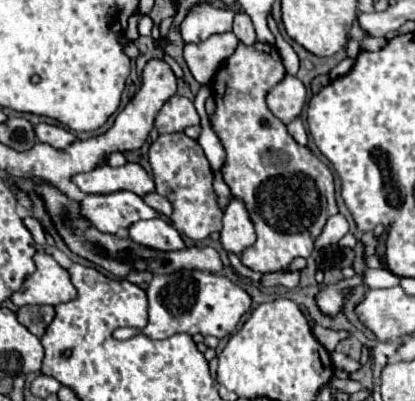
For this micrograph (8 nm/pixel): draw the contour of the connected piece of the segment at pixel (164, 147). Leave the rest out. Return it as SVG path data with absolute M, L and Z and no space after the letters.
M170 132L170 134L160 134L152 146L150 146L150 166L152 166L152 176L154 176L154 184L156 184L156 192L164 198L170 200L174 212L172 212L172 224L176 230L180 230L182 234L186 234L188 238L194 240L202 240L208 238L212 232L220 232L222 228L222 212L216 204L216 196L212 190L212 172L210 172L210 164L204 156L204 150L200 148L198 140L188 138L184 132Z

